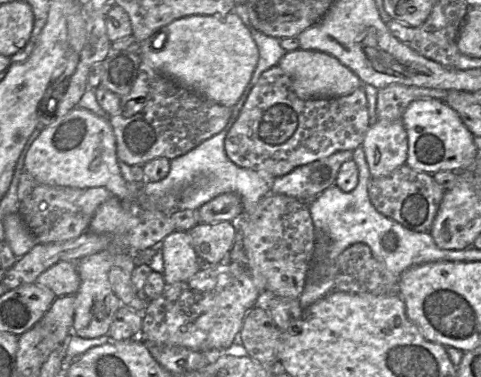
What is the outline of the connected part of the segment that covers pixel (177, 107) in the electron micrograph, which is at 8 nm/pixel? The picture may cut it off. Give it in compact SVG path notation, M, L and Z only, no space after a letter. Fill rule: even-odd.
M141 61L137 79L129 94L121 98L115 115L109 117L116 139L116 153L119 161L132 166L143 166L156 158L170 161L196 148L205 140L221 132L227 125L232 108L211 102L201 95L186 89L172 79Z

